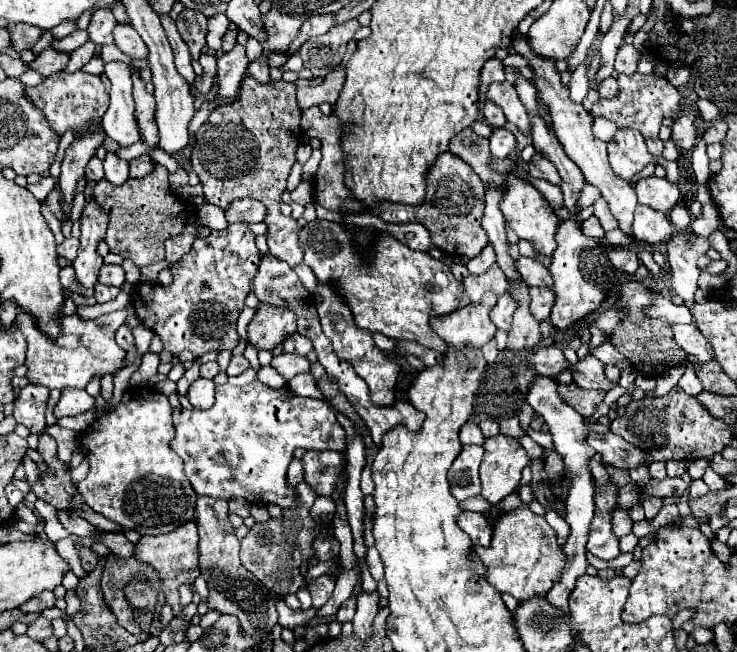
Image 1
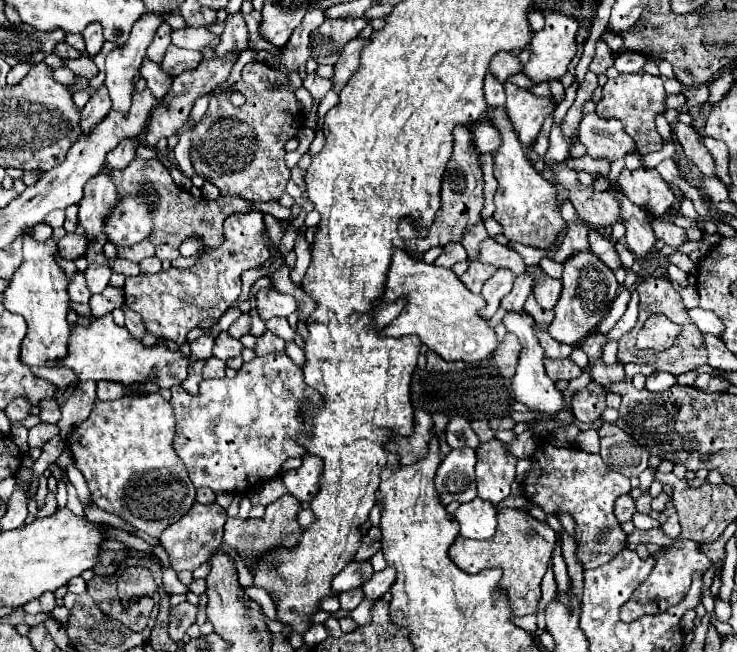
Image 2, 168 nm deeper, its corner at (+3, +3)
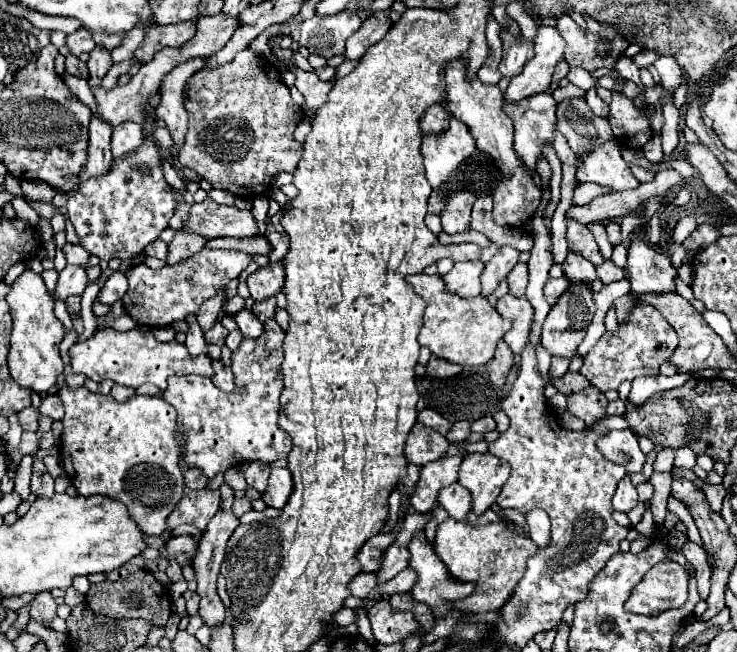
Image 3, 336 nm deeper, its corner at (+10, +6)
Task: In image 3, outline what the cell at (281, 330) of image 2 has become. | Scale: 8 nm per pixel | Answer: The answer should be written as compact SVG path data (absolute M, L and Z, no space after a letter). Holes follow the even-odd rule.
M266 300L264 304L254 304L252 312L260 322L266 322L266 320L274 318L274 314L276 314L276 300Z

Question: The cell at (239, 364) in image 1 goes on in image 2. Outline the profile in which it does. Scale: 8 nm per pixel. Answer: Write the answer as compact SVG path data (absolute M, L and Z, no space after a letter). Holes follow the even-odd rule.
M221 331L221 333L217 335L217 339L215 339L213 355L219 357L219 359L223 359L223 361L227 361L227 359L231 359L231 357L241 355L241 349L243 349L243 345L241 345L239 339L233 339L227 331Z

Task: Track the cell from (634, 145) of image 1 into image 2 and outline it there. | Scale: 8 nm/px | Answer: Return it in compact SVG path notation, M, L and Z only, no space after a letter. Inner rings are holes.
M587 113L579 127L579 141L593 159L609 159L611 163L635 151L633 139L625 133L617 119L603 119L597 113Z

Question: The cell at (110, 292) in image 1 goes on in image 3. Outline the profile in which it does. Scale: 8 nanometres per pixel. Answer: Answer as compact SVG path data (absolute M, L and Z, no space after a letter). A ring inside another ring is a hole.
M114 272L110 278L108 278L108 282L104 284L104 288L100 290L100 294L98 294L98 302L100 304L114 304L116 300L120 300L122 296L124 296L124 292L128 290L128 282L126 282L126 276L122 274L122 272Z

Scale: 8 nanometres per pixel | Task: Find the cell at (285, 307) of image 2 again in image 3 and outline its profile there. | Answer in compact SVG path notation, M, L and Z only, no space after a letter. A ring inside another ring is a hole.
M280 262L268 264L248 276L248 290L254 302L264 302L276 296L278 292L282 292L282 286L284 286L284 266Z

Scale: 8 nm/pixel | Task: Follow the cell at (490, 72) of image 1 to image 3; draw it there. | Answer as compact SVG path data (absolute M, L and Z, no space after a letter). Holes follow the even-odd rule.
M502 32L502 40L504 40L504 56L500 62L500 72L502 76L512 78L520 74L524 64L532 58L532 42L528 40L516 42L508 32Z

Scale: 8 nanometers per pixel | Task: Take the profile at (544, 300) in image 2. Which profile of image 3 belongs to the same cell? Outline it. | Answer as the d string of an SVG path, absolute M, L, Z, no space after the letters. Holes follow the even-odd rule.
M558 278L558 280L548 280L546 284L544 284L544 296L546 296L546 300L548 300L548 304L552 306L552 304L556 304L556 300L560 298L560 294L568 288L568 280L566 278Z

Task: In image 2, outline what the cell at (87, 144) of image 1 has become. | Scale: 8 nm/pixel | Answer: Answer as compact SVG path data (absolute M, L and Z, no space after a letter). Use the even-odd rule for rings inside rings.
M101 85L91 95L91 99L87 101L87 105L81 111L81 127L83 127L83 133L87 133L95 123L99 123L109 113L109 109L111 109L111 99L107 95L107 87Z

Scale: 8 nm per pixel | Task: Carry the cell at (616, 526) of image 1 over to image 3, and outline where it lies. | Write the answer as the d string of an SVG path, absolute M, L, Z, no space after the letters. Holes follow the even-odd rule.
M624 476L624 480L620 480L620 484L614 492L612 504L614 504L614 510L618 510L618 512L628 512L638 504L638 494L630 482L630 476Z

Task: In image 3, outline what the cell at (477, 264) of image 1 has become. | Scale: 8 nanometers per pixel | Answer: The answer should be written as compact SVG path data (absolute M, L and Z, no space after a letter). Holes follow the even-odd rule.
M456 192L450 196L448 208L442 214L442 228L446 234L458 234L470 230L470 210L476 196L470 192Z

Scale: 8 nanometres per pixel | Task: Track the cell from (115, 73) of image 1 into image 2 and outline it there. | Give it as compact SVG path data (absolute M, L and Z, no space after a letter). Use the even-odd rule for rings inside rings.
M149 11L145 13L139 23L135 23L131 37L125 45L115 47L107 55L107 79L105 85L109 89L109 97L113 101L113 109L129 111L131 107L131 93L133 85L131 79L139 73L143 63L145 51L151 45L157 27L165 21L169 11Z

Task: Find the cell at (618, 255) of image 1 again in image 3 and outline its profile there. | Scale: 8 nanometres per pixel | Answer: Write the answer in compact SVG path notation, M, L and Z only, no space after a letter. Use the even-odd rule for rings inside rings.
M568 220L568 244L570 244L570 250L580 252L594 266L598 266L598 264L604 262L604 258L602 258L602 254L598 250L598 244L596 244L596 240L592 236L592 232L584 224L580 224L576 220Z

